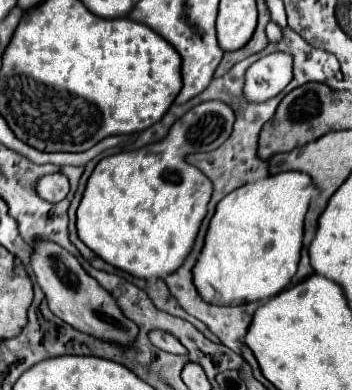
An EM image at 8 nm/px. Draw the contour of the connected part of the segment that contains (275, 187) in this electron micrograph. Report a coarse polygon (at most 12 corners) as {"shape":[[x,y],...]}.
{"shape":[[270,175],[216,207],[194,285],[212,305],[284,291],[314,183]]}

